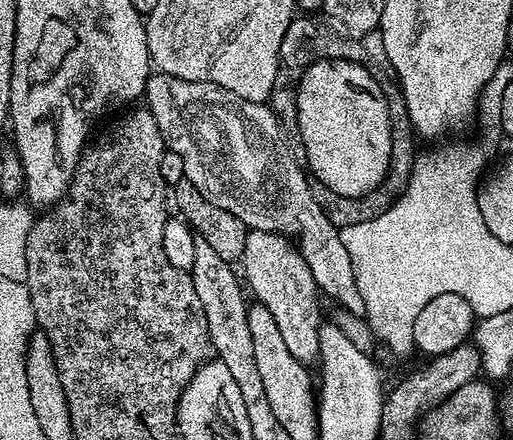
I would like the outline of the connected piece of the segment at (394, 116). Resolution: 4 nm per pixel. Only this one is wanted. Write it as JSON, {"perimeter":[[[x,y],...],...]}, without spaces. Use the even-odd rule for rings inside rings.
{"perimeter":[[[397,107],[390,112],[389,118],[394,125],[393,150],[389,160],[389,170],[385,172],[385,180],[381,182],[378,189],[373,189],[362,197],[348,197],[331,191],[331,187],[327,187],[319,180],[310,180],[309,190],[315,195],[315,203],[319,203],[319,207],[327,215],[327,219],[331,219],[331,223],[337,230],[343,227],[355,227],[355,223],[368,223],[370,219],[383,215],[383,211],[390,209],[401,198],[403,191],[407,191],[407,183],[411,183],[415,152],[413,153],[413,141],[409,138],[411,129],[406,124],[407,114],[404,108]]]}

